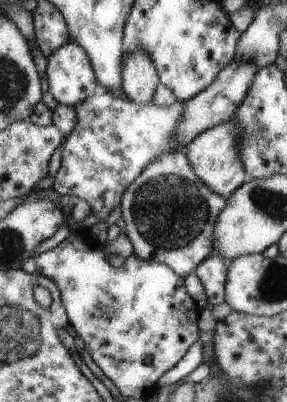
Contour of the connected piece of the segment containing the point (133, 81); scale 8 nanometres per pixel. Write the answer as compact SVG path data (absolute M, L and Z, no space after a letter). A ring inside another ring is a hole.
M135 46L126 54L124 75L122 76L122 95L137 104L152 103L154 90L161 83L157 66L154 65L146 48Z

